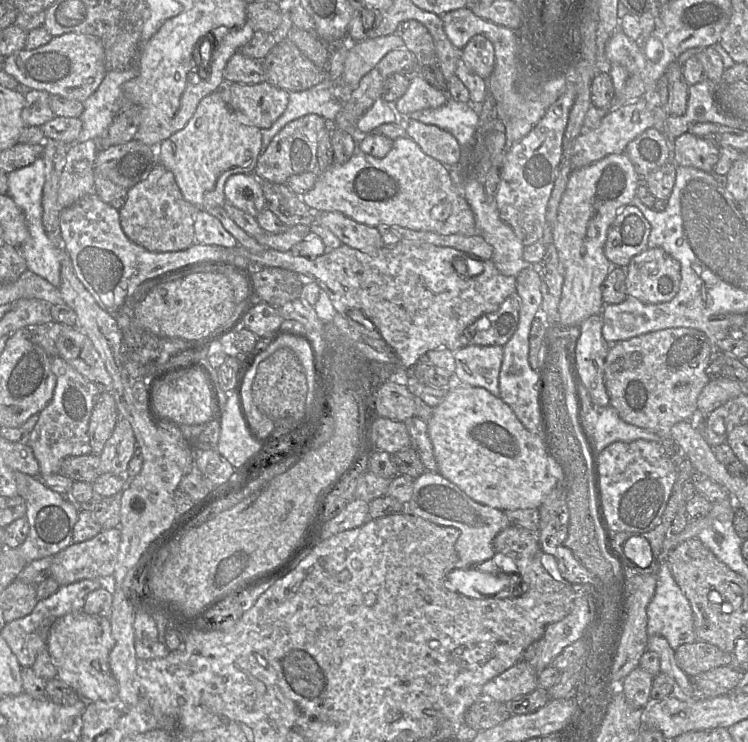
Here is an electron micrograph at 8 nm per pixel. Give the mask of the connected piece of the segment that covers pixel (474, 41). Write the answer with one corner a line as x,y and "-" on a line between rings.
475,35
462,49
461,59
474,73
488,80
495,67
493,44
486,37

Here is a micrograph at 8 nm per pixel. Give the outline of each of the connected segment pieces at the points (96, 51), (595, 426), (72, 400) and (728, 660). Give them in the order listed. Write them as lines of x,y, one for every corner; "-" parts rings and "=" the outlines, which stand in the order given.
73,32
55,36
47,44
33,50
23,48
10,54
4,59
3,71
12,76
24,90
43,90
82,103
97,90
108,72
101,40
92,35
=
594,405
587,415
583,415
583,418
596,454
617,441
629,443
642,439
657,442
663,448
663,441
659,435
623,421
611,405
606,407
=
52,357
51,369
56,376
54,394
50,403
39,413
39,419
29,439
29,446
39,462
41,477
59,473
61,463
67,457
92,453
88,427
93,407
100,394
98,387
63,358
=
703,641
683,644
674,652
677,666
690,678
732,664
732,653
724,652
715,645

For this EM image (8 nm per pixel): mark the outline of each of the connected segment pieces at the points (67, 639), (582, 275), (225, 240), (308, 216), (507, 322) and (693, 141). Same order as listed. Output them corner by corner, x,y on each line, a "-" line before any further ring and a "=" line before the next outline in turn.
83,611
57,619
50,627
47,638
47,649
58,670
57,678
73,688
86,702
111,702
118,697
118,683
109,665
109,654
114,644
109,618
89,615
=
625,153
610,154
571,171
552,231
552,242
563,275
558,305
560,326
579,327
587,318
602,312
604,302
601,286
612,269
612,263
604,254
608,228
617,213
632,202
640,183
642,182
=
197,209
194,218
195,243
234,248
237,240
223,227
222,223
205,210
=
260,180
267,208
287,227
312,225
316,222
315,213
301,196
294,193
286,184
276,184
=
514,293
495,312
480,316
466,330
467,344
504,347
517,330
519,311
520,299
=
685,132
674,141
673,162
677,166
688,166
712,172
719,160
719,148
711,142

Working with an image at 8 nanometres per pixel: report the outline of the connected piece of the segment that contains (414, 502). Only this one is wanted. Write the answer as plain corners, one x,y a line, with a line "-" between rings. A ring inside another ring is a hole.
425,471
414,480
413,494
407,504
407,511
438,525
459,530
460,534
455,544
458,555
456,568
466,568
471,564
492,559
496,554
492,547
493,539
510,526
505,512
472,500
448,479
430,471

